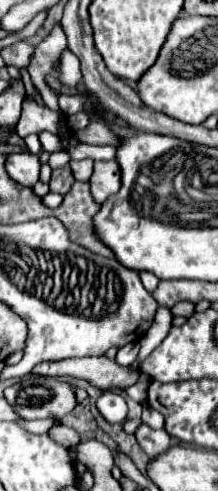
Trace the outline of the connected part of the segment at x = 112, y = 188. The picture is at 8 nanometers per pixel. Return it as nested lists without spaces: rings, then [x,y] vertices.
[[[96,161],[90,179],[90,193],[98,205],[120,189],[120,167],[116,161]]]

